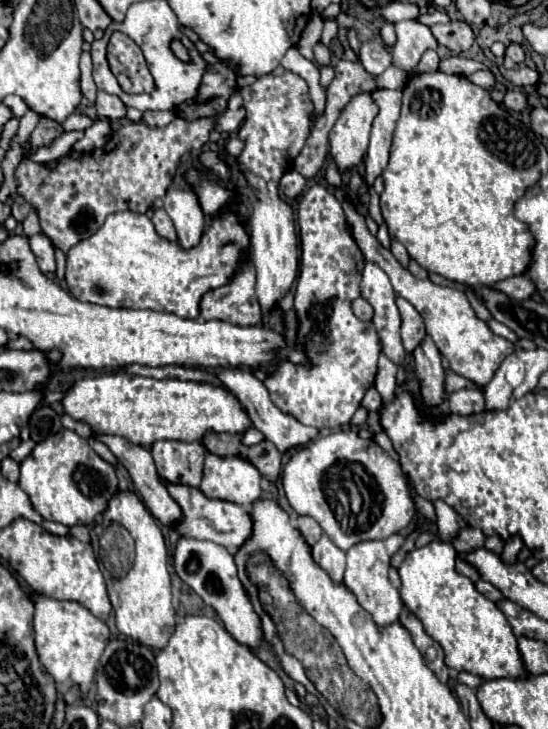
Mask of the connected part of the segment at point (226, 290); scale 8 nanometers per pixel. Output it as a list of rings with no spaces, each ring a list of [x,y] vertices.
[[[242,253],[242,261],[238,265],[238,271],[230,277],[230,281],[226,285],[222,285],[218,289],[210,289],[208,293],[202,295],[198,321],[220,319],[220,321],[228,321],[234,325],[258,325],[262,319],[262,309],[260,309],[254,285],[256,285],[256,273],[254,273],[252,259],[248,253]]]

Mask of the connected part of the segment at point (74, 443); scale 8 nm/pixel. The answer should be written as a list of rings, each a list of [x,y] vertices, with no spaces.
[[[60,429],[56,435],[34,447],[32,455],[20,465],[18,485],[30,495],[34,509],[42,517],[66,527],[92,523],[94,517],[106,509],[110,497],[120,491],[116,469],[98,457],[94,449],[90,461],[88,441],[70,429]]]

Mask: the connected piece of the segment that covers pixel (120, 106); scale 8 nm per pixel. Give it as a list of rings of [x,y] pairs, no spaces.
[[[98,91],[96,109],[98,109],[98,115],[106,119],[124,119],[126,117],[126,105],[116,95],[110,95],[104,91]]]

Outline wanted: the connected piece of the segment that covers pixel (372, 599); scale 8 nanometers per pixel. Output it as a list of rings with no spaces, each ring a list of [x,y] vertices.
[[[394,533],[386,539],[380,541],[362,541],[346,551],[346,575],[344,575],[344,585],[350,593],[356,595],[358,603],[362,609],[366,609],[372,615],[372,621],[378,627],[386,627],[390,623],[398,621],[398,615],[402,611],[402,599],[396,587],[388,581],[388,567],[390,567],[390,557],[400,549],[404,543],[404,537],[400,533]]]

